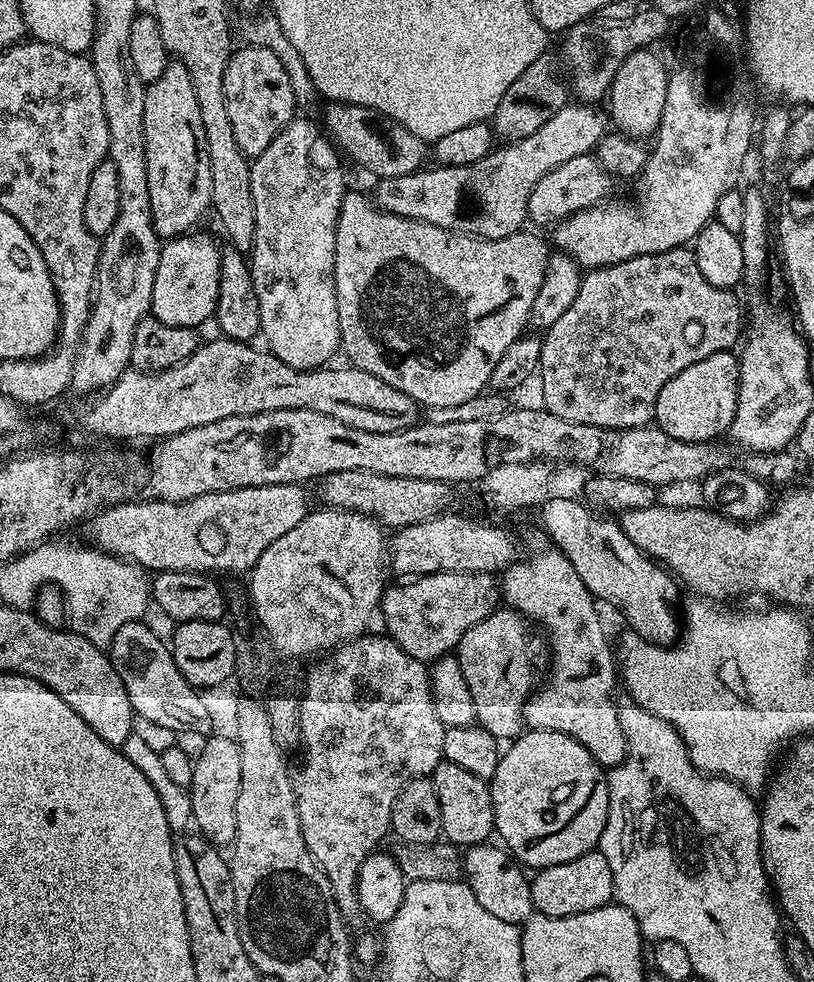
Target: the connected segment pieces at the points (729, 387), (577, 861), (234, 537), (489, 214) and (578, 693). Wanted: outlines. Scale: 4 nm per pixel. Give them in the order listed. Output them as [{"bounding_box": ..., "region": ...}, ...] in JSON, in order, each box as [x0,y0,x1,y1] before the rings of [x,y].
[{"bounding_box":[655,351,740,444],"region":[[[731,351],[715,352],[710,358],[702,358],[702,362],[694,362],[694,366],[686,366],[682,374],[670,378],[666,386],[662,386],[662,394],[658,394],[655,427],[662,429],[670,438],[678,438],[682,442],[702,444],[715,441],[716,436],[724,436],[734,422],[738,410],[738,394],[740,393],[740,361]]]},{"bounding_box":[531,850,614,916],"region":[[[593,850],[574,858],[570,862],[562,862],[558,866],[541,868],[531,877],[532,906],[541,916],[573,916],[586,914],[590,910],[598,910],[602,906],[613,903],[614,878],[610,874],[610,862],[600,851]]]},{"bounding_box":[86,484,310,574],"region":[[[271,484],[270,486],[258,486],[257,488],[239,488],[229,492],[211,492],[202,494],[198,498],[190,498],[182,502],[166,502],[165,500],[145,500],[143,498],[129,498],[122,504],[111,504],[109,508],[102,508],[99,512],[89,515],[86,521],[88,527],[88,536],[93,545],[99,548],[101,552],[108,552],[111,556],[117,556],[120,560],[129,561],[141,569],[157,572],[198,572],[201,574],[216,574],[212,572],[244,572],[251,573],[252,568],[258,562],[258,558],[282,534],[287,534],[289,530],[294,530],[298,522],[302,522],[308,517],[310,505],[308,505],[308,492],[304,484]]]},{"bounding_box":[374,102,610,240],"region":[[[569,102],[565,104],[562,110],[558,110],[558,114],[554,114],[554,118],[550,118],[550,122],[542,122],[542,126],[538,126],[538,130],[534,130],[534,134],[529,134],[527,138],[522,138],[513,144],[504,144],[497,147],[495,150],[488,153],[486,158],[482,158],[477,164],[467,164],[466,166],[428,166],[423,170],[415,172],[414,174],[406,174],[398,178],[390,178],[389,180],[381,179],[380,184],[376,188],[376,196],[374,195],[374,203],[377,208],[390,214],[398,214],[406,218],[414,218],[415,220],[425,220],[434,226],[442,226],[443,228],[450,228],[453,230],[459,229],[463,220],[472,220],[471,231],[479,235],[482,240],[497,240],[498,238],[506,238],[510,234],[521,231],[525,227],[528,220],[528,203],[530,202],[530,194],[534,190],[534,186],[538,186],[538,182],[542,182],[542,178],[550,170],[554,170],[558,166],[562,166],[562,162],[566,162],[570,158],[578,158],[579,156],[589,155],[595,149],[596,143],[601,140],[605,132],[609,131],[610,120],[603,111],[599,112],[599,107],[586,104],[583,102]]]},{"bounding_box":[502,546,628,770],"region":[[[547,546],[548,548],[540,548],[533,554],[529,560],[521,559],[519,562],[504,569],[502,573],[502,600],[507,607],[519,612],[525,620],[533,625],[541,624],[544,632],[548,635],[548,644],[552,647],[552,677],[545,682],[544,685],[537,687],[528,700],[524,703],[524,722],[529,729],[539,730],[541,732],[557,732],[558,734],[566,734],[570,738],[574,738],[582,746],[586,746],[586,750],[590,750],[590,754],[605,769],[611,770],[617,764],[621,764],[624,756],[628,753],[628,743],[626,742],[626,734],[622,734],[622,722],[620,721],[620,709],[617,701],[612,701],[612,690],[616,684],[618,686],[618,660],[614,655],[614,648],[608,645],[608,636],[604,633],[604,624],[600,621],[600,612],[597,601],[592,595],[592,591],[584,585],[582,578],[578,578],[578,570],[574,570],[574,566],[570,562],[570,558],[566,558],[566,554],[562,554],[560,549],[555,546]]]}]

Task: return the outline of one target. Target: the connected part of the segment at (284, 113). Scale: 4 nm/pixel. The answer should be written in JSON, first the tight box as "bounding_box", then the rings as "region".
{"bounding_box":[224,46,297,158],"region":[[[255,46],[237,47],[233,51],[232,57],[228,59],[226,66],[226,78],[224,79],[224,93],[226,94],[226,114],[230,114],[230,126],[234,130],[234,138],[238,141],[238,146],[244,152],[245,156],[255,158],[262,154],[262,150],[266,150],[266,146],[270,146],[270,142],[274,142],[274,138],[290,123],[297,115],[296,95],[294,94],[294,86],[290,82],[290,77],[286,75],[286,69],[282,67],[282,62],[278,62],[278,54],[274,54],[274,50],[266,50],[265,48],[257,48]]]}

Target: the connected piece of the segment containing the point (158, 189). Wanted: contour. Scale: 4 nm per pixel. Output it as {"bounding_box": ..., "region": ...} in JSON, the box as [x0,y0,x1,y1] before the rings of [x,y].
{"bounding_box":[145,62,212,238],"region":[[[169,62],[162,78],[145,87],[146,114],[146,186],[150,188],[152,225],[161,238],[183,236],[212,207],[210,190],[210,154],[206,133],[202,131],[202,114],[198,114],[198,98],[194,98],[194,82],[186,74],[186,66]]]}

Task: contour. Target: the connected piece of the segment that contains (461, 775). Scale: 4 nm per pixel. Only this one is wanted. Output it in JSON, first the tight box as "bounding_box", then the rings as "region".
{"bounding_box":[430,759,496,850],"region":[[[446,759],[441,760],[430,779],[438,794],[438,806],[442,810],[442,836],[445,841],[467,850],[474,844],[493,839],[496,819],[489,781],[470,774],[470,770],[462,770],[462,766],[454,766],[454,762]]]}

